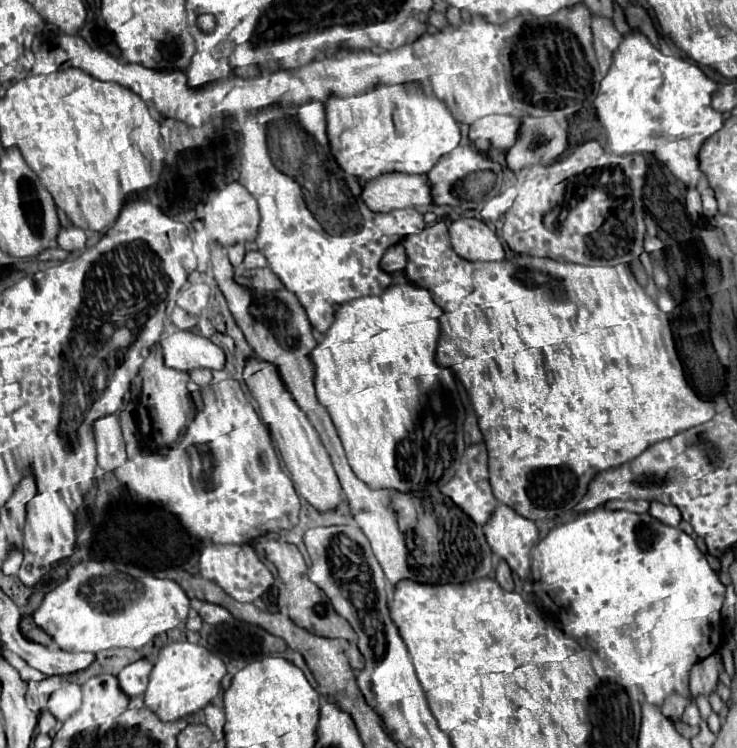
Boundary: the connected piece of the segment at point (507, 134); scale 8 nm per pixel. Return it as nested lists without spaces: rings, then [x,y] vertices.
[[[485,116],[475,120],[469,126],[469,140],[485,138],[493,144],[495,150],[507,150],[511,142],[515,142],[515,130],[519,126],[519,120],[513,116]]]

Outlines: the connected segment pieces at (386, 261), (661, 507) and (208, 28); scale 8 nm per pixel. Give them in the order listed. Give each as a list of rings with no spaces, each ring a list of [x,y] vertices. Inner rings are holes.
[[[401,244],[391,246],[391,248],[385,252],[385,256],[381,258],[381,262],[379,262],[381,270],[387,272],[387,274],[397,272],[397,270],[403,270],[405,264],[407,264],[407,256],[405,256],[405,248],[403,248]]]
[[[655,500],[649,506],[649,514],[653,518],[657,518],[659,522],[669,524],[669,526],[679,526],[679,522],[681,522],[681,512],[675,506],[665,506],[665,504],[655,502]]]
[[[201,14],[201,16],[197,16],[197,20],[195,20],[195,24],[197,24],[197,28],[203,32],[203,34],[211,34],[215,28],[217,28],[217,18],[213,16],[213,14]]]

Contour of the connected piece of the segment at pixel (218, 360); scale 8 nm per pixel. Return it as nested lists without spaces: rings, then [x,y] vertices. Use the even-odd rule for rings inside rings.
[[[179,330],[161,340],[165,364],[175,370],[221,370],[225,366],[225,352],[209,338],[193,334],[189,330]]]

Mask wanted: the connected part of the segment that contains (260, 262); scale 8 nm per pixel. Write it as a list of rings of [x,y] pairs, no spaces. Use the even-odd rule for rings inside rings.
[[[251,250],[243,258],[243,266],[245,268],[265,268],[267,266],[267,260],[263,258],[263,254],[259,250]]]

